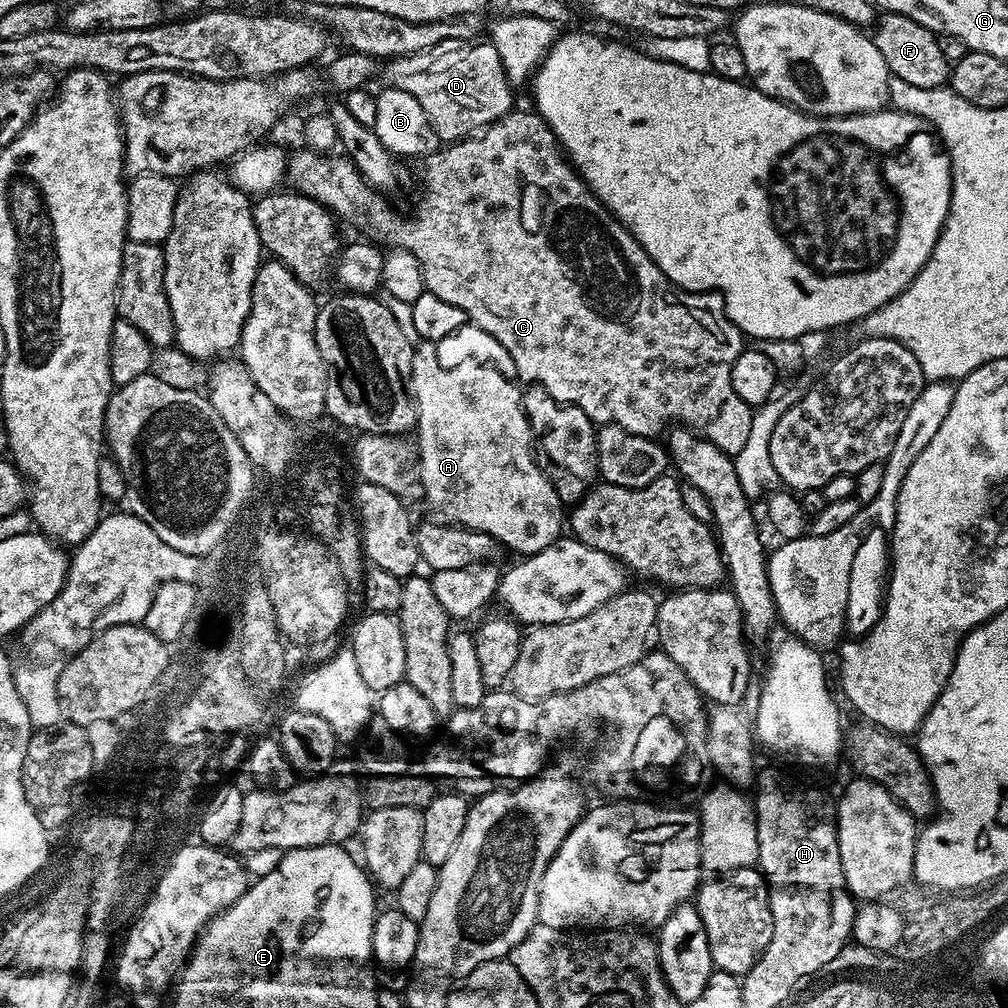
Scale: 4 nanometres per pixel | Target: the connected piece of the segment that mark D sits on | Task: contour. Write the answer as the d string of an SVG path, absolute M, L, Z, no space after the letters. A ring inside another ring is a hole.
M446 40L421 53L393 56L383 65L383 83L418 98L418 106L433 120L442 142L463 140L513 111L514 86L508 81L502 58L498 58L498 50L491 42L480 43Z

